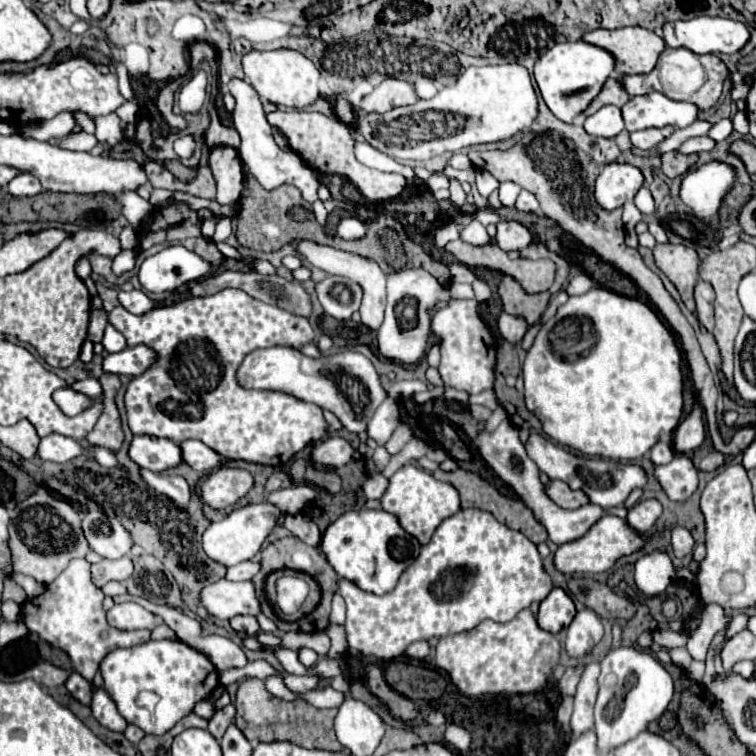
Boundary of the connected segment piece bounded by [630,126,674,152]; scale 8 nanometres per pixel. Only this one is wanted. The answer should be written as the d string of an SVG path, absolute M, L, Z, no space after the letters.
M664 126L664 128L646 128L646 130L638 130L638 132L630 132L630 142L632 142L632 146L648 152L658 142L668 138L672 134L672 130L674 130L672 126Z

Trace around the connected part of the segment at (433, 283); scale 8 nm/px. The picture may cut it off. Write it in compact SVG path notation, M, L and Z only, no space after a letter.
M402 268L400 272L388 274L386 292L388 292L388 302L386 302L384 322L378 328L378 352L384 358L390 358L398 364L416 364L426 354L426 338L430 334L430 318L432 318L428 310L434 308L434 304L444 298L444 288L438 284L438 280L430 272L422 268Z

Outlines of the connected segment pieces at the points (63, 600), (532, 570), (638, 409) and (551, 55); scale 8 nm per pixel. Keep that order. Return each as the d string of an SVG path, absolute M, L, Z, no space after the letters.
M72 560L68 564L68 568L46 586L46 590L36 596L32 600L34 606L22 606L22 620L28 626L30 632L40 634L42 640L46 640L50 646L64 650L70 660L72 660L72 668L82 674L86 680L92 680L94 674L98 672L98 664L102 662L102 656L106 656L106 652L114 650L114 648L130 648L130 646L138 646L150 640L150 630L132 630L132 632L122 632L116 628L110 628L106 622L106 612L102 610L102 600L104 594L100 588L96 588L90 580L90 564L86 560Z
M474 508L460 510L436 528L432 540L422 546L420 556L404 570L392 592L376 596L344 578L338 580L338 590L348 608L348 644L378 660L402 656L416 640L466 632L486 618L508 622L532 602L544 600L552 588L536 544L522 532L498 522L490 512Z
M590 288L586 294L582 296L570 296L568 302L564 306L558 308L558 314L548 320L542 330L538 332L532 348L526 354L526 360L522 364L522 376L524 376L524 392L526 392L526 406L530 408L530 412L534 412L538 416L538 420L542 422L544 432L558 440L564 446L570 446L578 452L584 452L588 456L598 456L598 458L610 458L610 460L636 460L640 456L644 456L658 440L670 436L674 432L674 428L678 426L683 412L683 381L681 373L681 353L672 334L668 332L668 328L660 322L660 318L656 316L656 312L634 298L626 298L620 296L616 292L610 292L606 288Z
M582 40L578 42L556 43L552 48L542 54L534 66L534 78L540 88L540 94L546 102L546 106L552 110L552 114L568 124L576 120L586 110L586 104L598 96L602 90L602 84L610 78L614 72L614 58L592 44L586 44Z

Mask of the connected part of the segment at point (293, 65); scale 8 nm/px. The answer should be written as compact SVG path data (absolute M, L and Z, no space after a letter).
M278 48L278 50L268 50L268 52L252 50L244 54L242 68L244 68L244 80L254 86L258 96L278 106L304 108L320 98L320 92L318 92L320 72L304 54L296 50L290 50L290 48Z

